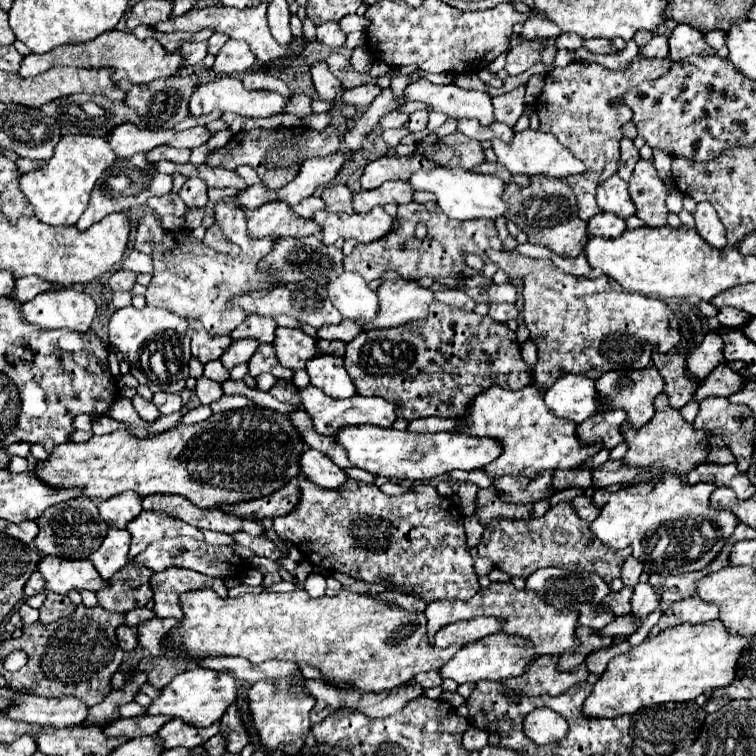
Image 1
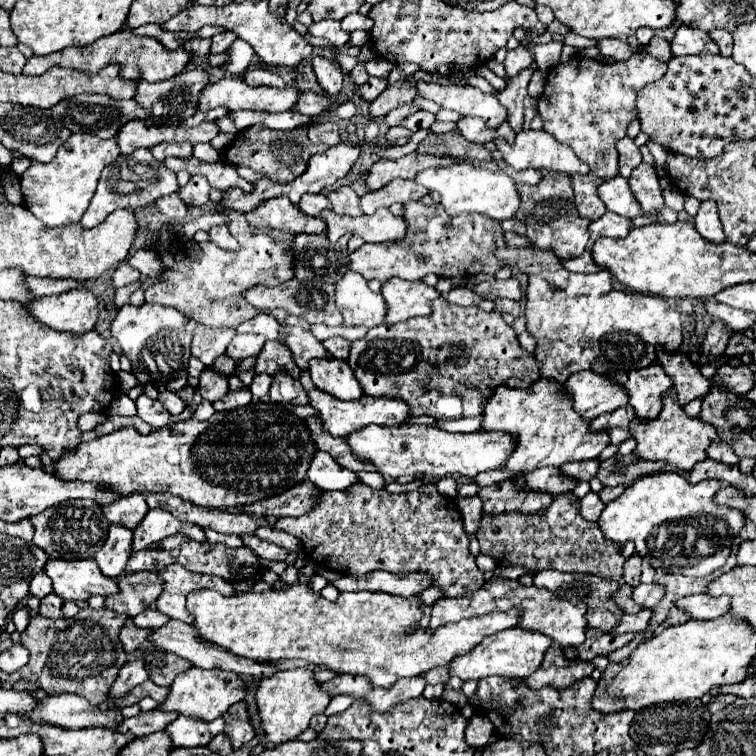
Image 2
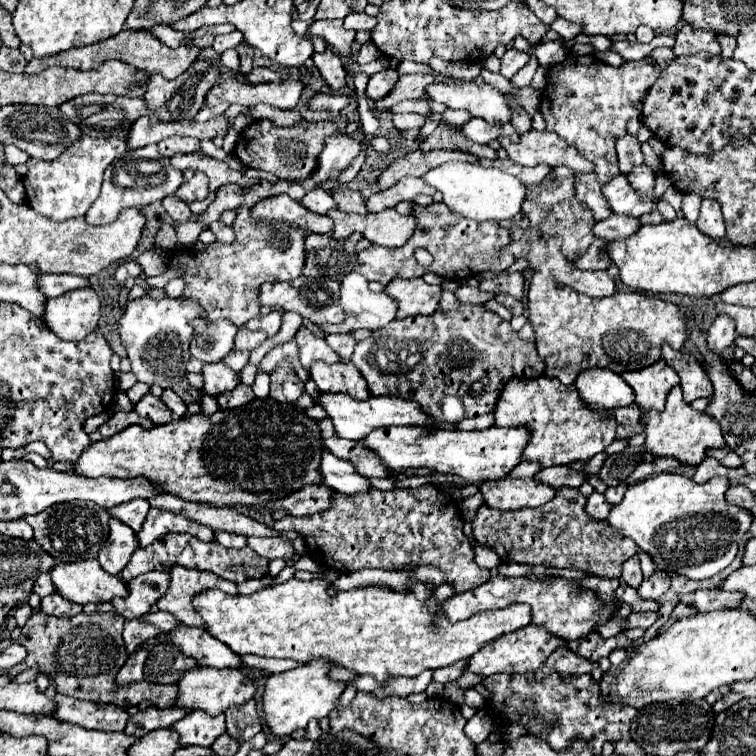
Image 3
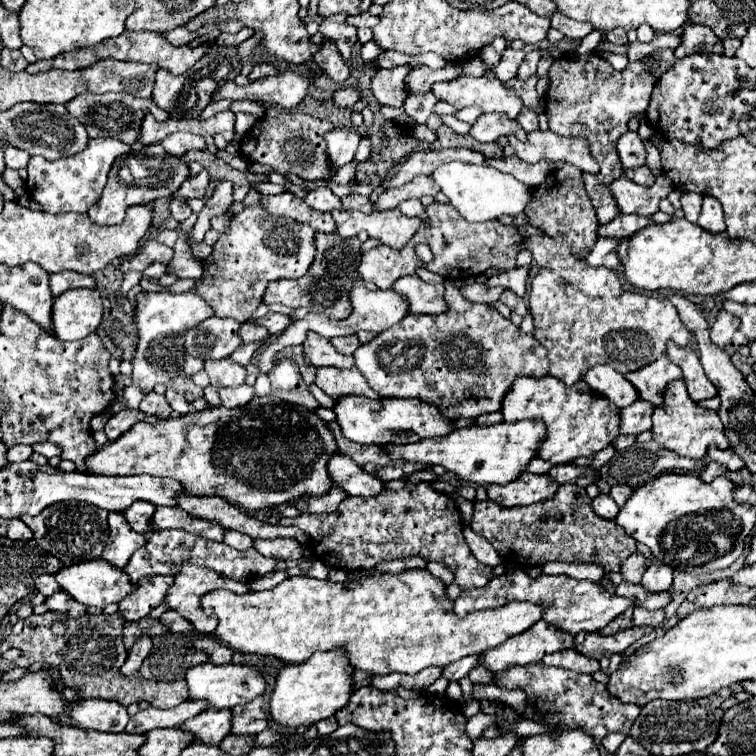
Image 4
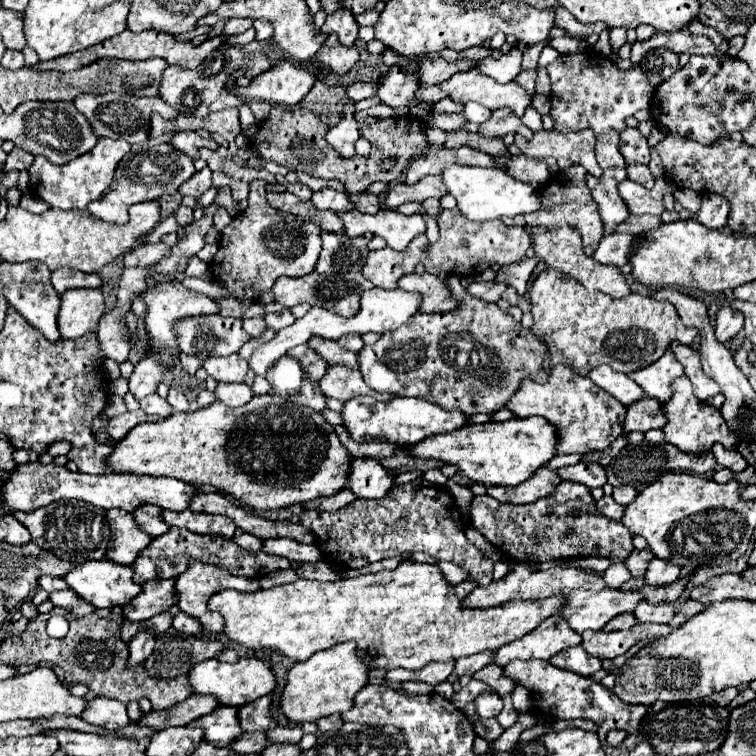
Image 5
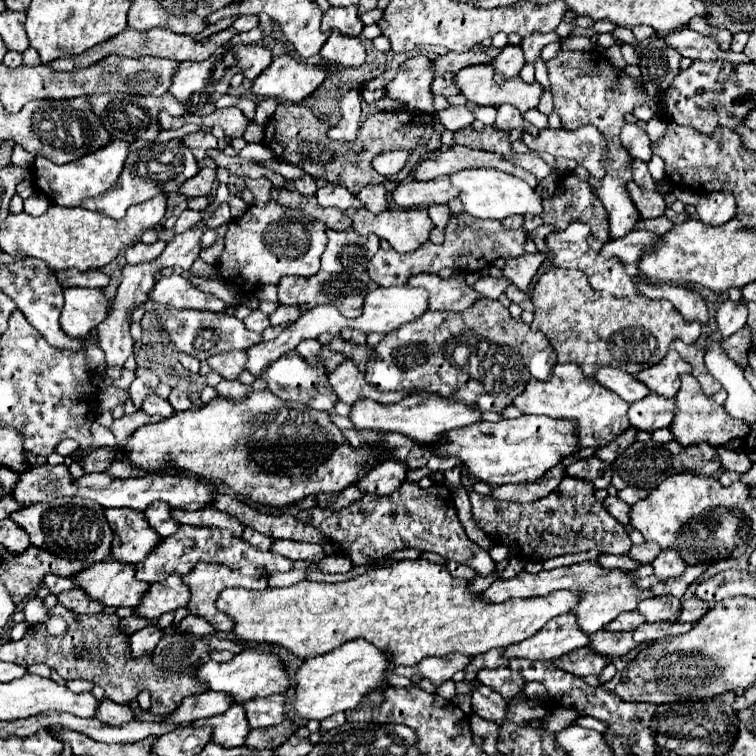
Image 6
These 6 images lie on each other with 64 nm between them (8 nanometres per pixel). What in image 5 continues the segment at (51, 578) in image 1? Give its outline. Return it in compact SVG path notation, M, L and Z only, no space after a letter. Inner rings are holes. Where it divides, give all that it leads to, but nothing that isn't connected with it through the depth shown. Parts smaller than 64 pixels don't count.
M98 560L76 566L64 580L68 580L68 586L96 608L114 608L128 604L140 594L142 586L136 584L132 576L132 566Z

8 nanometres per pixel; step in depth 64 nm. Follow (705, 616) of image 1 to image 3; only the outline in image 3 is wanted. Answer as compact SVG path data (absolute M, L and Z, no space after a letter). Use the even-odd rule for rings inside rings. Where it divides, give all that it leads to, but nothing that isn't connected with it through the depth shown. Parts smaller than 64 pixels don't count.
M710 588L710 590L694 590L686 596L682 596L682 604L694 606L698 612L714 612L724 608L738 608L744 600L744 592L726 592L722 588Z

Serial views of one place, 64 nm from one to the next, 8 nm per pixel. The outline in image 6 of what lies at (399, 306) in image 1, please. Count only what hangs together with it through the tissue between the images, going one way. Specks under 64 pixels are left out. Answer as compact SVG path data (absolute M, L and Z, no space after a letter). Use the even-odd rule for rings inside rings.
M424 272L412 276L408 286L424 286L430 292L430 310L460 312L482 298L472 286L466 284L464 274L454 274L444 280L438 274Z

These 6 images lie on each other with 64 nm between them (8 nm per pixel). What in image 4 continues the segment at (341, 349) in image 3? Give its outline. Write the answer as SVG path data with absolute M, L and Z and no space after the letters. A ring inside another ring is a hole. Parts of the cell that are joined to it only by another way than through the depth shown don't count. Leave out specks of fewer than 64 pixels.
M356 336L336 338L336 340L332 340L332 344L334 344L334 346L336 346L336 350L338 350L338 352L342 352L342 354L354 354L354 350L360 346L360 342L358 342L358 338L356 338Z

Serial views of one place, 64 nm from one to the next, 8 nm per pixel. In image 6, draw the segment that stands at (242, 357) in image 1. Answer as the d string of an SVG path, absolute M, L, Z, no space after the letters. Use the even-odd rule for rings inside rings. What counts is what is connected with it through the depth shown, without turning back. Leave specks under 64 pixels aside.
M252 310L250 316L244 320L246 328L254 330L254 332L264 332L268 326L270 326L270 320L268 320L268 314L264 314L262 310Z

